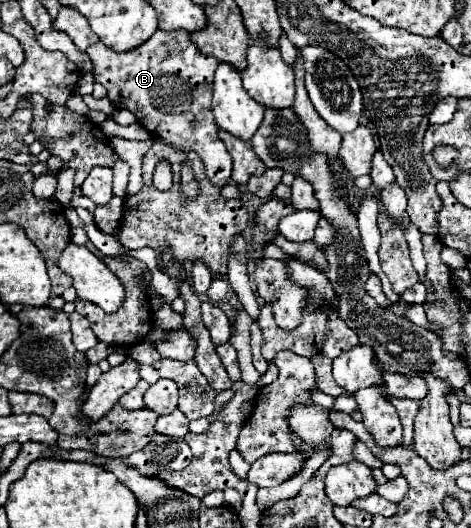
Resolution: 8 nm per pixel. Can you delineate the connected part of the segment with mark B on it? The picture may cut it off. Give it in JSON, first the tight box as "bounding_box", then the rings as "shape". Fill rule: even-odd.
{"bounding_box":[86,30,232,186],"shape":[[[158,30],[142,46],[118,54],[108,50],[102,42],[92,44],[86,50],[94,66],[94,78],[108,90],[108,98],[116,108],[134,112],[138,122],[158,140],[164,140],[176,148],[194,150],[204,166],[206,176],[216,186],[224,186],[231,180],[232,158],[218,138],[218,126],[212,118],[212,110],[204,110],[204,60],[216,60],[204,56],[184,30],[164,32]]]}

